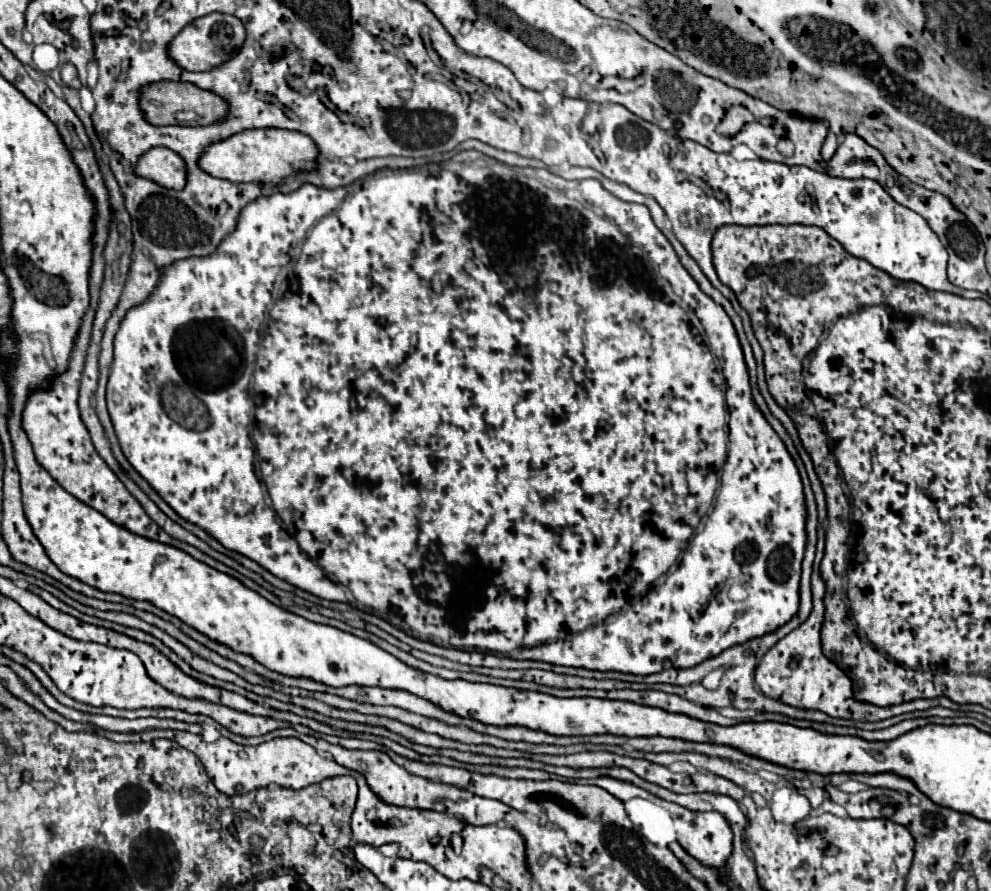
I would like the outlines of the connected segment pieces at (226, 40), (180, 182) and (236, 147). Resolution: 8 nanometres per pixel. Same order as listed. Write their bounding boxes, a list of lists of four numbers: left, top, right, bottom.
[[168,13,244,71],[134,147,186,189],[198,129,318,183]]

